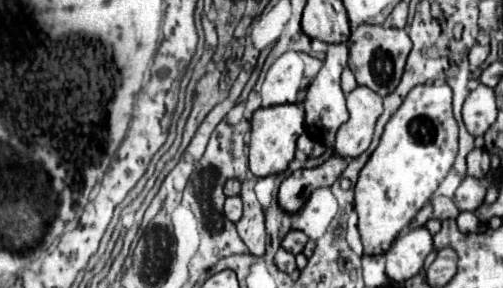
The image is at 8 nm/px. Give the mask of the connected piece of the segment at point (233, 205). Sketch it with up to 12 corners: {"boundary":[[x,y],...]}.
{"boundary":[[226,197],[224,213],[232,223],[242,217],[242,199]]}

